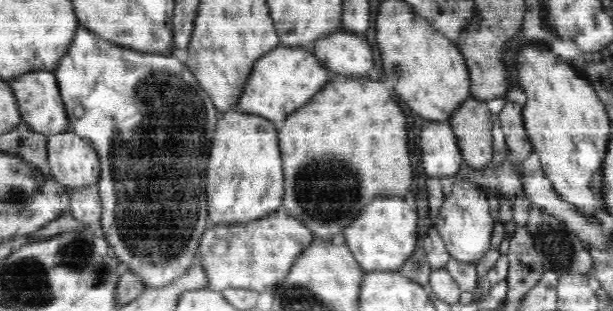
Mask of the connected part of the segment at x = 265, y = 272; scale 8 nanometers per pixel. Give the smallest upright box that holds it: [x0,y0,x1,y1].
[196,207,315,292]

